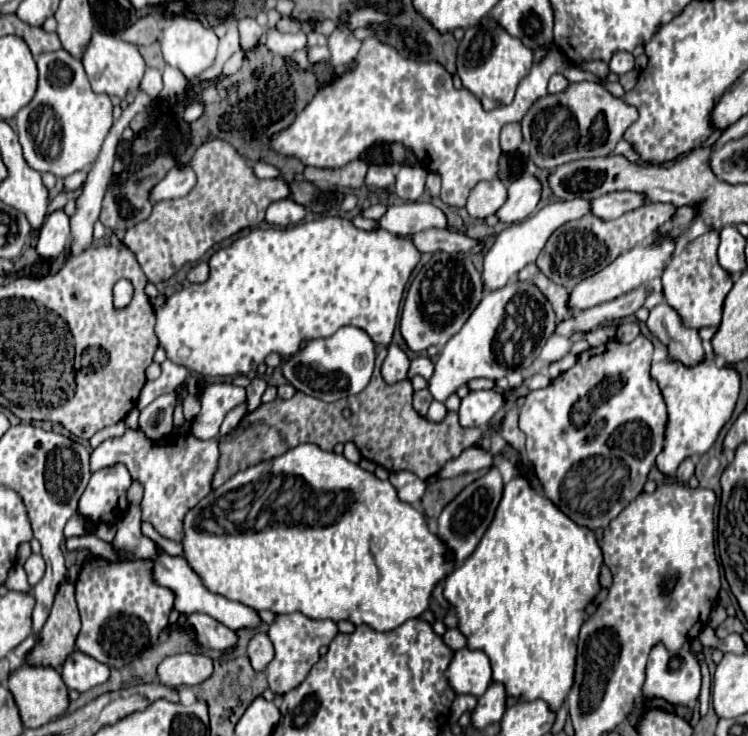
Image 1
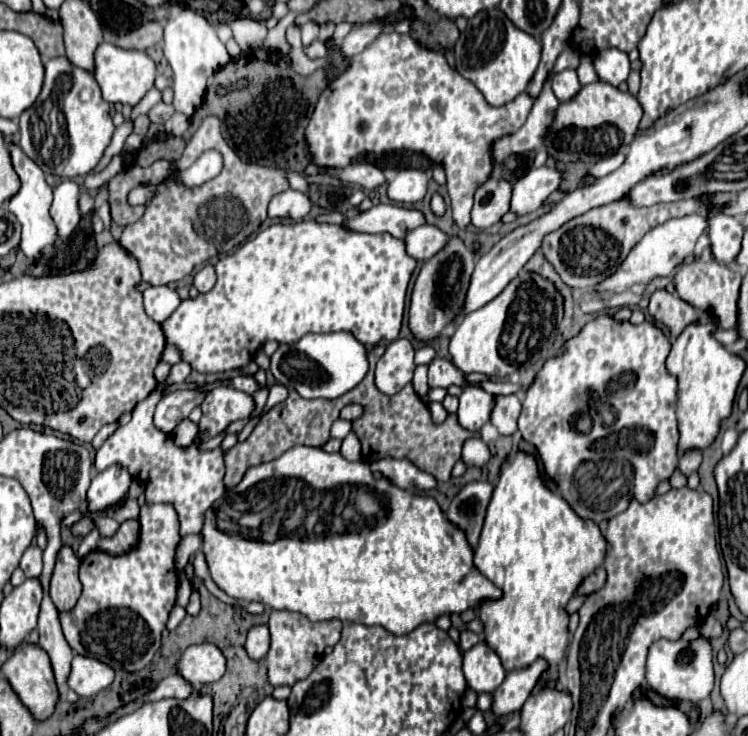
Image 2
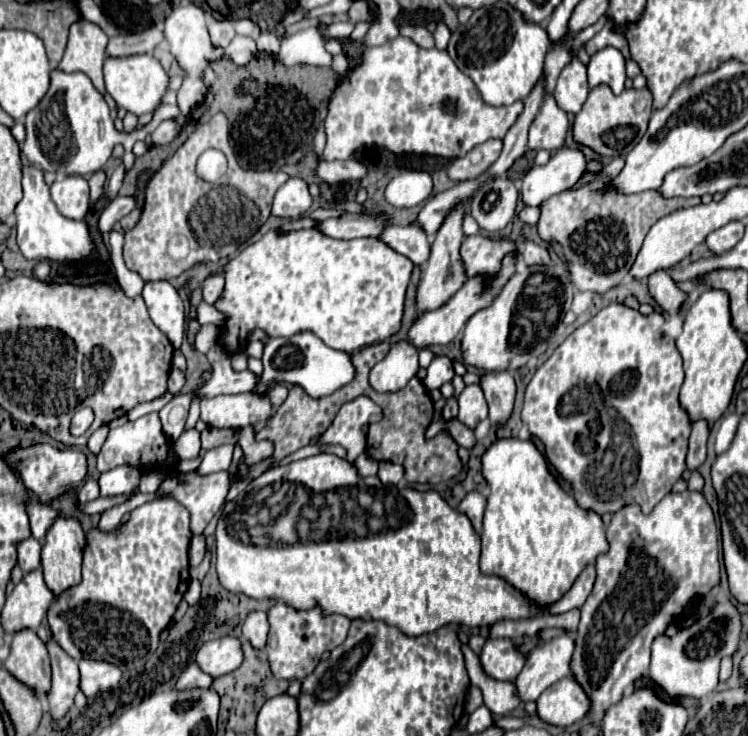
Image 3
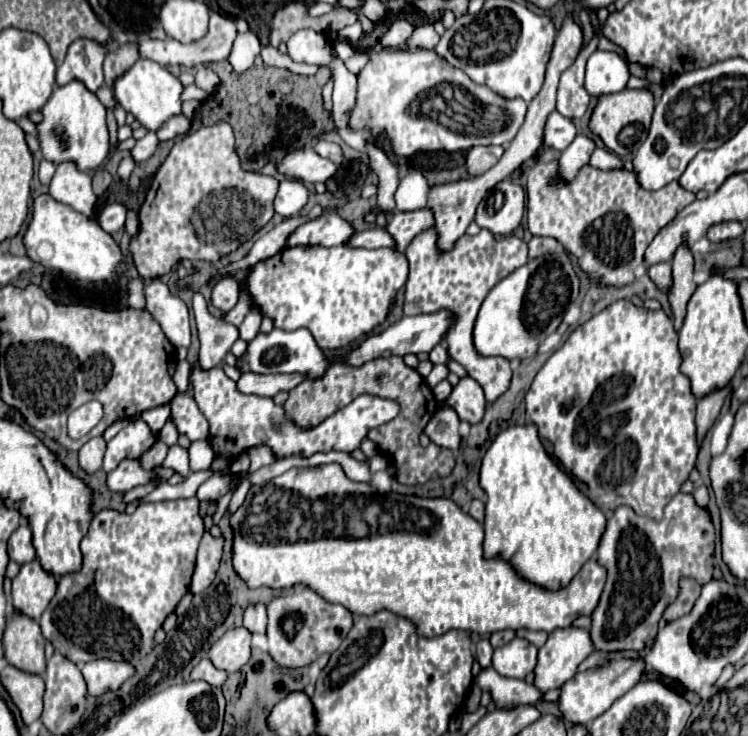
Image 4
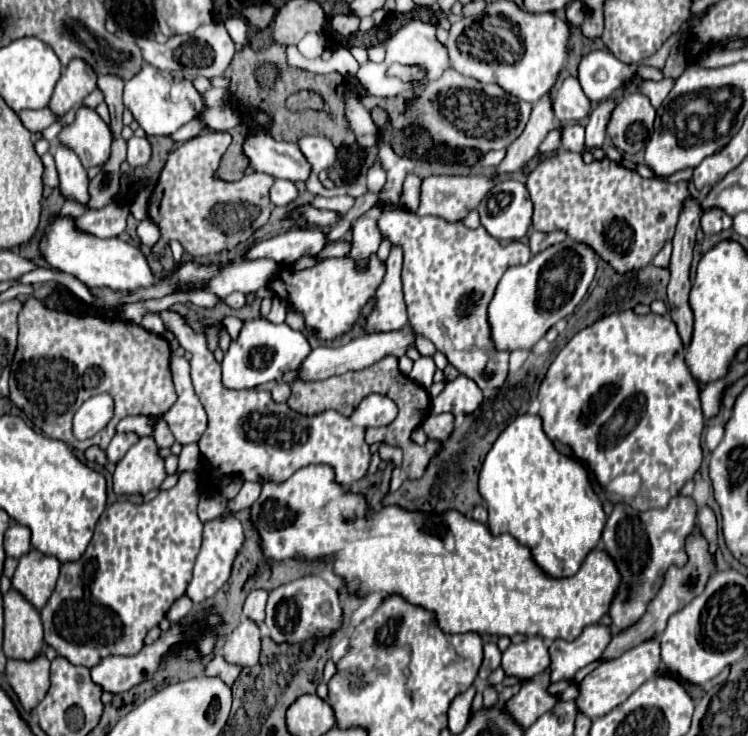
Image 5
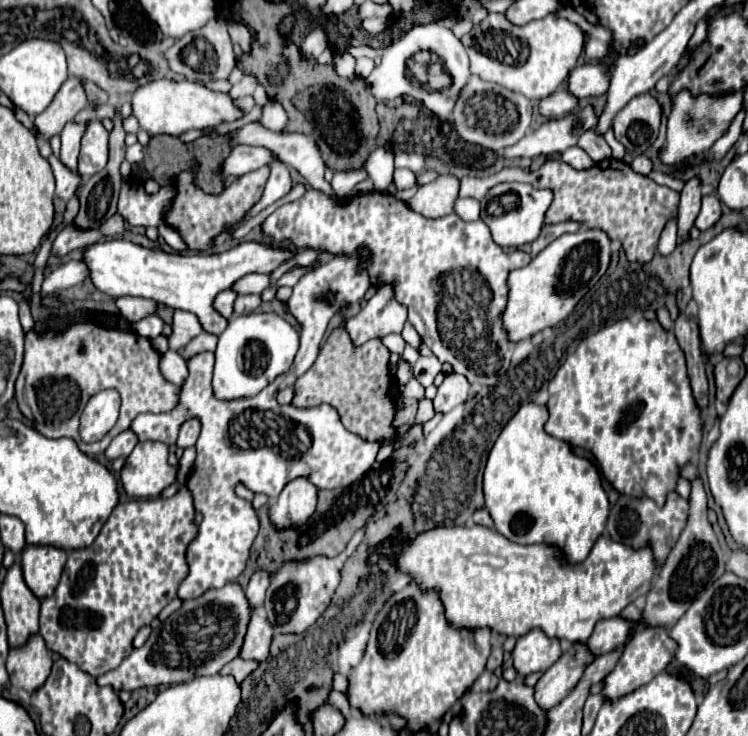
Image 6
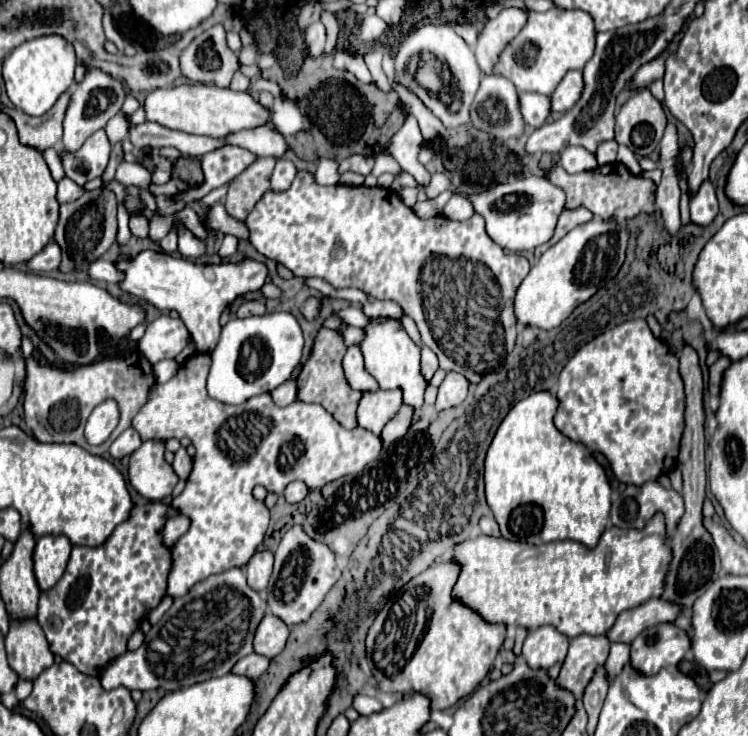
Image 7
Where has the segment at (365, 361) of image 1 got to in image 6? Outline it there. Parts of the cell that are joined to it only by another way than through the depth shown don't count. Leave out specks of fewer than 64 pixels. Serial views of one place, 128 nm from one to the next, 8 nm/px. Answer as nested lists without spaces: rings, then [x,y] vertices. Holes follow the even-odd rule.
[[[244,314],[234,316],[228,322],[228,328],[218,336],[216,364],[212,376],[214,396],[218,400],[238,400],[256,396],[266,388],[276,376],[286,372],[300,346],[300,336],[294,326],[278,314]]]

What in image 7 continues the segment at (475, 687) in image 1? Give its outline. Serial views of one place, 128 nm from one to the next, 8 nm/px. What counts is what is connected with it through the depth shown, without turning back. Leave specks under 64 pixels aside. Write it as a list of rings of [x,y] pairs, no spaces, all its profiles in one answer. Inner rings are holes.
[[[540,626],[528,634],[522,648],[522,658],[530,664],[530,668],[550,668],[564,660],[568,654],[568,644],[570,638],[556,628]]]

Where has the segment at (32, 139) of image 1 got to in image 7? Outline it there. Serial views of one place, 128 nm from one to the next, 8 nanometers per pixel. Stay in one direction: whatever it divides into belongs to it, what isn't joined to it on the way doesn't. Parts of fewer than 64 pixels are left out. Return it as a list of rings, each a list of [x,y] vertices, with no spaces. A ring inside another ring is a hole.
[[[104,130],[94,132],[74,152],[74,156],[68,156],[68,152],[60,154],[60,162],[64,166],[66,176],[74,180],[78,186],[84,186],[94,178],[100,178],[108,164],[108,158],[110,158],[110,142]]]

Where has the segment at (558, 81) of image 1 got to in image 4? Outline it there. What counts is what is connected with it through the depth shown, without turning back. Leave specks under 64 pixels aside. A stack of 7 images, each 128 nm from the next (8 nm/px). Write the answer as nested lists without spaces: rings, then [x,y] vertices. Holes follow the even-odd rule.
[[[602,8],[598,10],[598,20],[600,22],[600,30],[599,33],[593,36],[590,42],[583,47],[578,54],[578,58],[576,58],[576,62],[562,74],[562,78],[560,78],[560,86],[558,86],[558,102],[556,102],[556,110],[562,114],[562,116],[566,116],[566,118],[582,118],[584,114],[586,114],[586,110],[588,110],[588,102],[590,102],[590,96],[588,96],[588,92],[586,92],[586,88],[584,88],[584,66],[586,66],[586,60],[588,60],[588,56],[590,56],[597,48],[599,42],[599,34],[602,33],[602,28],[606,18],[609,16],[608,8]]]

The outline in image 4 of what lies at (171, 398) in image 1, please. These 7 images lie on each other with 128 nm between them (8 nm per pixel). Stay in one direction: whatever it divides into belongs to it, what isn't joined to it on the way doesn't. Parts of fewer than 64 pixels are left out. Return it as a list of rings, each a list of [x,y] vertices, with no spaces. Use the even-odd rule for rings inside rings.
[[[244,372],[238,380],[238,390],[256,396],[274,396],[280,390],[292,390],[296,384],[304,382],[306,376],[300,374],[252,374]],[[168,420],[168,422],[166,422],[166,426],[160,430],[158,438],[160,438],[162,442],[166,442],[168,446],[176,444],[176,442],[178,442],[178,430],[176,430],[176,426],[174,426],[174,424]]]

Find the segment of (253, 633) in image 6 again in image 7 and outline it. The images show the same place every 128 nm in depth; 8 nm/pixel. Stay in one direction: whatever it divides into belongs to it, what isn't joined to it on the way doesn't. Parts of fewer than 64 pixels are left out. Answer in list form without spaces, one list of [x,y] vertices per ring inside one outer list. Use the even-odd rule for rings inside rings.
[[[268,612],[256,630],[254,652],[274,658],[284,650],[288,636],[290,636],[290,628],[278,616],[272,616],[272,612]]]

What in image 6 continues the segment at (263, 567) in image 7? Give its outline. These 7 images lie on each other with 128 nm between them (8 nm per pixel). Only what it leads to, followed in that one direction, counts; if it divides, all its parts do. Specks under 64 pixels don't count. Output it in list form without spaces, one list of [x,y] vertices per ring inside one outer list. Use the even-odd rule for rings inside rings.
[[[254,572],[252,574],[252,580],[246,586],[246,596],[254,608],[258,608],[264,602],[264,592],[268,588],[268,582],[270,582],[268,572]]]

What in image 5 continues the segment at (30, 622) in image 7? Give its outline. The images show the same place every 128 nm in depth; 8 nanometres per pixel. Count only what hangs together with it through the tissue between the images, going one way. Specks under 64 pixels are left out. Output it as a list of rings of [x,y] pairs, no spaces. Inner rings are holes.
[[[40,654],[34,660],[8,660],[6,678],[18,694],[20,704],[26,710],[32,710],[50,686],[50,660],[46,654]]]

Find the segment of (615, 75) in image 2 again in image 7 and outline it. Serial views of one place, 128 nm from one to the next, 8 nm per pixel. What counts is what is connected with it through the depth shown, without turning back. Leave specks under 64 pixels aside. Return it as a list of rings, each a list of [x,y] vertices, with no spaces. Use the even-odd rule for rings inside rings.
[[[580,70],[568,72],[562,78],[562,82],[558,84],[556,92],[550,96],[550,108],[552,108],[552,112],[562,114],[562,112],[570,110],[578,102],[580,94],[582,94],[582,88],[584,88],[582,72]]]

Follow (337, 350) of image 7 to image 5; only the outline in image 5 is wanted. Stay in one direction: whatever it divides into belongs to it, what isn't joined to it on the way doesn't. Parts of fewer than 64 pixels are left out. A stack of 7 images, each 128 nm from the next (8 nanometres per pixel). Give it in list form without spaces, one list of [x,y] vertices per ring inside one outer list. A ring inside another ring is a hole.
[[[384,356],[384,360],[378,360],[376,364],[364,368],[364,370],[356,370],[356,372],[346,372],[340,376],[332,376],[328,380],[320,380],[320,382],[312,382],[312,380],[294,380],[292,382],[292,396],[288,398],[288,406],[300,414],[318,414],[324,412],[328,408],[350,416],[356,406],[360,404],[360,400],[364,400],[364,396],[370,394],[382,394],[388,396],[396,402],[398,406],[398,416],[394,422],[390,422],[388,426],[382,428],[368,428],[366,432],[366,442],[368,444],[376,444],[376,442],[386,442],[390,446],[398,446],[404,450],[404,462],[402,468],[408,472],[408,478],[420,478],[430,462],[430,458],[438,452],[440,444],[436,440],[428,440],[428,444],[418,446],[414,442],[410,442],[410,434],[416,426],[420,426],[420,422],[426,416],[426,390],[422,386],[418,386],[416,382],[412,382],[410,378],[406,378],[400,370],[398,370],[398,358],[396,356]],[[410,402],[412,402],[412,422],[410,422]]]

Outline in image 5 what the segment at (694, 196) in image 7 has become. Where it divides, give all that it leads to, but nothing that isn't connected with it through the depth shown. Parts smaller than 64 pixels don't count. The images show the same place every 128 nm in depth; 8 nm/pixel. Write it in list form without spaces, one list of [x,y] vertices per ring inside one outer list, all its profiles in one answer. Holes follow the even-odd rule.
[[[710,208],[710,210],[702,212],[702,230],[704,230],[706,236],[716,234],[716,232],[730,228],[730,226],[732,226],[732,218],[724,210]]]

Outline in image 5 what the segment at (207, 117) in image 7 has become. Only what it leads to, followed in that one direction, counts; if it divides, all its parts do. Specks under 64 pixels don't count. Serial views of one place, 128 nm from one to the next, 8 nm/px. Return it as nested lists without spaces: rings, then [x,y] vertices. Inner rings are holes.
[[[146,64],[140,74],[126,82],[124,106],[134,114],[134,120],[144,128],[148,136],[170,136],[184,124],[202,118],[202,114],[206,112],[202,94],[190,80],[178,80],[170,72],[164,72],[150,64]]]

